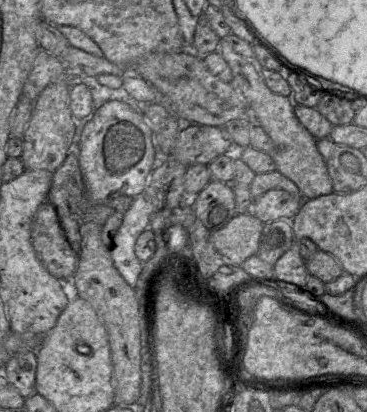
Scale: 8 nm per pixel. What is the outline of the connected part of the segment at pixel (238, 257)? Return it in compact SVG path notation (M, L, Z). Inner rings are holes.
M251 212L235 215L224 227L211 231L209 241L235 265L256 255L264 223Z

